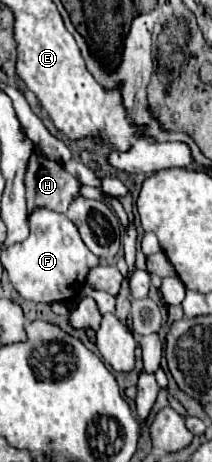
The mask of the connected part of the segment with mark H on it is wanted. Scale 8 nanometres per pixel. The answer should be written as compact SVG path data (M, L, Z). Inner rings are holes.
M33 152L25 172L27 188L27 212L33 214L41 208L55 212L67 212L69 204L79 196L81 182L65 172L63 164L47 160L39 152Z

